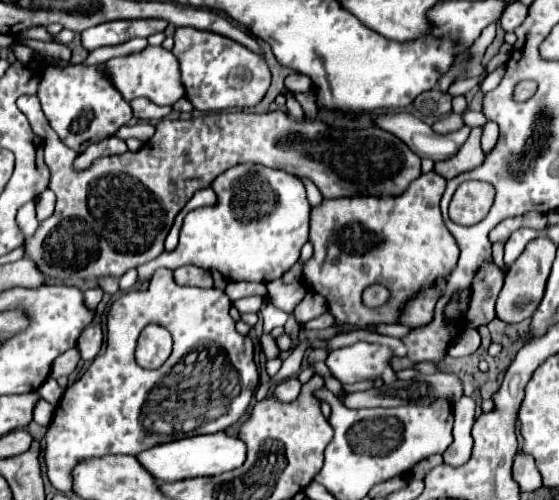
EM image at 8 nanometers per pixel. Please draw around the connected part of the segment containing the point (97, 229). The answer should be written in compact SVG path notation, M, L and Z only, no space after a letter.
M20 96L18 108L30 120L30 126L38 138L44 140L44 160L50 168L50 190L56 194L54 214L40 222L36 234L26 240L26 254L38 268L54 280L74 282L98 276L120 278L126 270L138 268L164 252L164 238L168 236L176 214L186 206L192 194L200 188L208 188L216 176L236 164L266 164L270 168L284 170L298 178L312 180L324 198L354 198L354 196L398 196L406 192L412 180L422 174L420 158L398 140L394 134L382 128L364 130L332 130L322 122L296 122L282 112L246 114L246 112L214 112L206 118L192 120L160 120L154 132L154 144L146 142L138 152L124 152L96 160L88 170L74 172L72 160L76 152L66 148L54 130L50 128L36 96Z

